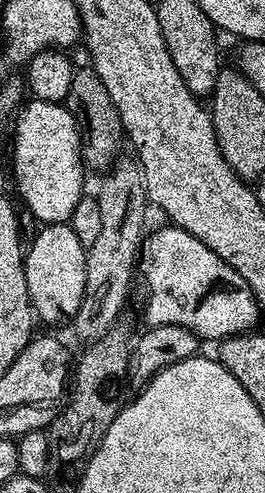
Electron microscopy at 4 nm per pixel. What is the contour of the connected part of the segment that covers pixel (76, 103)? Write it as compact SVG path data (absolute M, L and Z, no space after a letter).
M77 66L73 70L66 106L80 131L80 157L84 161L85 168L89 172L107 172L112 164L117 162L121 154L120 142L123 144L126 136L118 109L114 109L114 101L110 101L110 93L106 93L102 77L98 77L98 73L93 71L91 66Z

